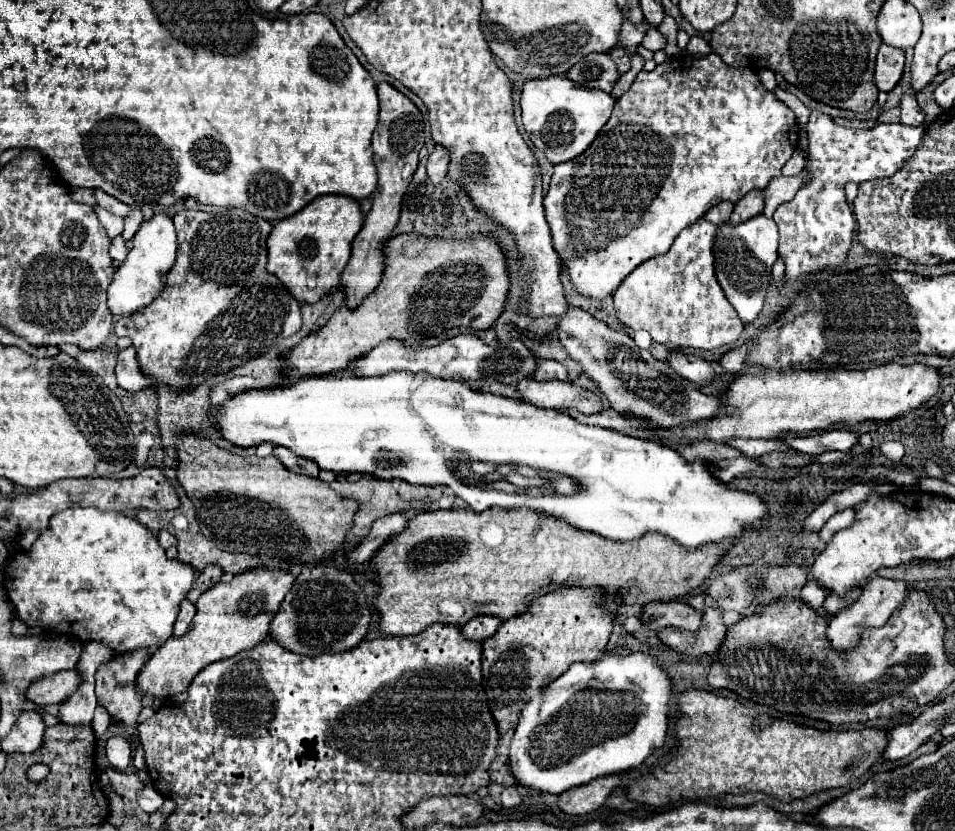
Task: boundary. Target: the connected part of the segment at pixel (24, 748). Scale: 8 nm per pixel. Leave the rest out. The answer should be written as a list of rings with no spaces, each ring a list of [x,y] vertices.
[[[24,711],[14,723],[10,735],[2,739],[4,753],[34,753],[44,743],[46,723],[38,711]]]

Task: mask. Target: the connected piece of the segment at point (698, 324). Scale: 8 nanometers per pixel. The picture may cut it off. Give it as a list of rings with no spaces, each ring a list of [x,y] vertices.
[[[706,219],[690,225],[678,239],[672,243],[670,251],[658,255],[642,265],[638,265],[618,287],[614,293],[614,309],[620,323],[634,331],[648,331],[656,343],[670,345],[670,347],[690,347],[690,349],[718,349],[738,341],[742,333],[742,321],[726,295],[714,273],[714,241],[718,235],[718,227]]]

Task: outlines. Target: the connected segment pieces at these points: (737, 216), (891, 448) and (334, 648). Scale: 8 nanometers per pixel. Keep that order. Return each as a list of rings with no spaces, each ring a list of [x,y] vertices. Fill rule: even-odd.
[[[760,189],[758,191],[750,191],[750,195],[744,195],[736,203],[736,207],[734,207],[732,215],[730,215],[730,223],[732,225],[744,223],[750,217],[756,217],[758,213],[762,213],[762,191]]]
[[[897,441],[875,444],[876,448],[891,461],[899,461],[905,454],[905,446]]]
[[[306,565],[296,577],[280,611],[270,623],[270,639],[286,651],[318,657],[322,653],[340,653],[358,645],[370,625],[370,607],[360,583],[346,569],[334,565]]]

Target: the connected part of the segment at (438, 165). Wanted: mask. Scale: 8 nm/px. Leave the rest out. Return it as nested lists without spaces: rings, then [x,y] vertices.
[[[436,145],[434,151],[432,151],[430,157],[428,157],[428,163],[426,163],[428,183],[438,185],[438,183],[446,177],[446,167],[448,167],[448,163],[450,163],[450,157],[446,155],[446,149]]]

